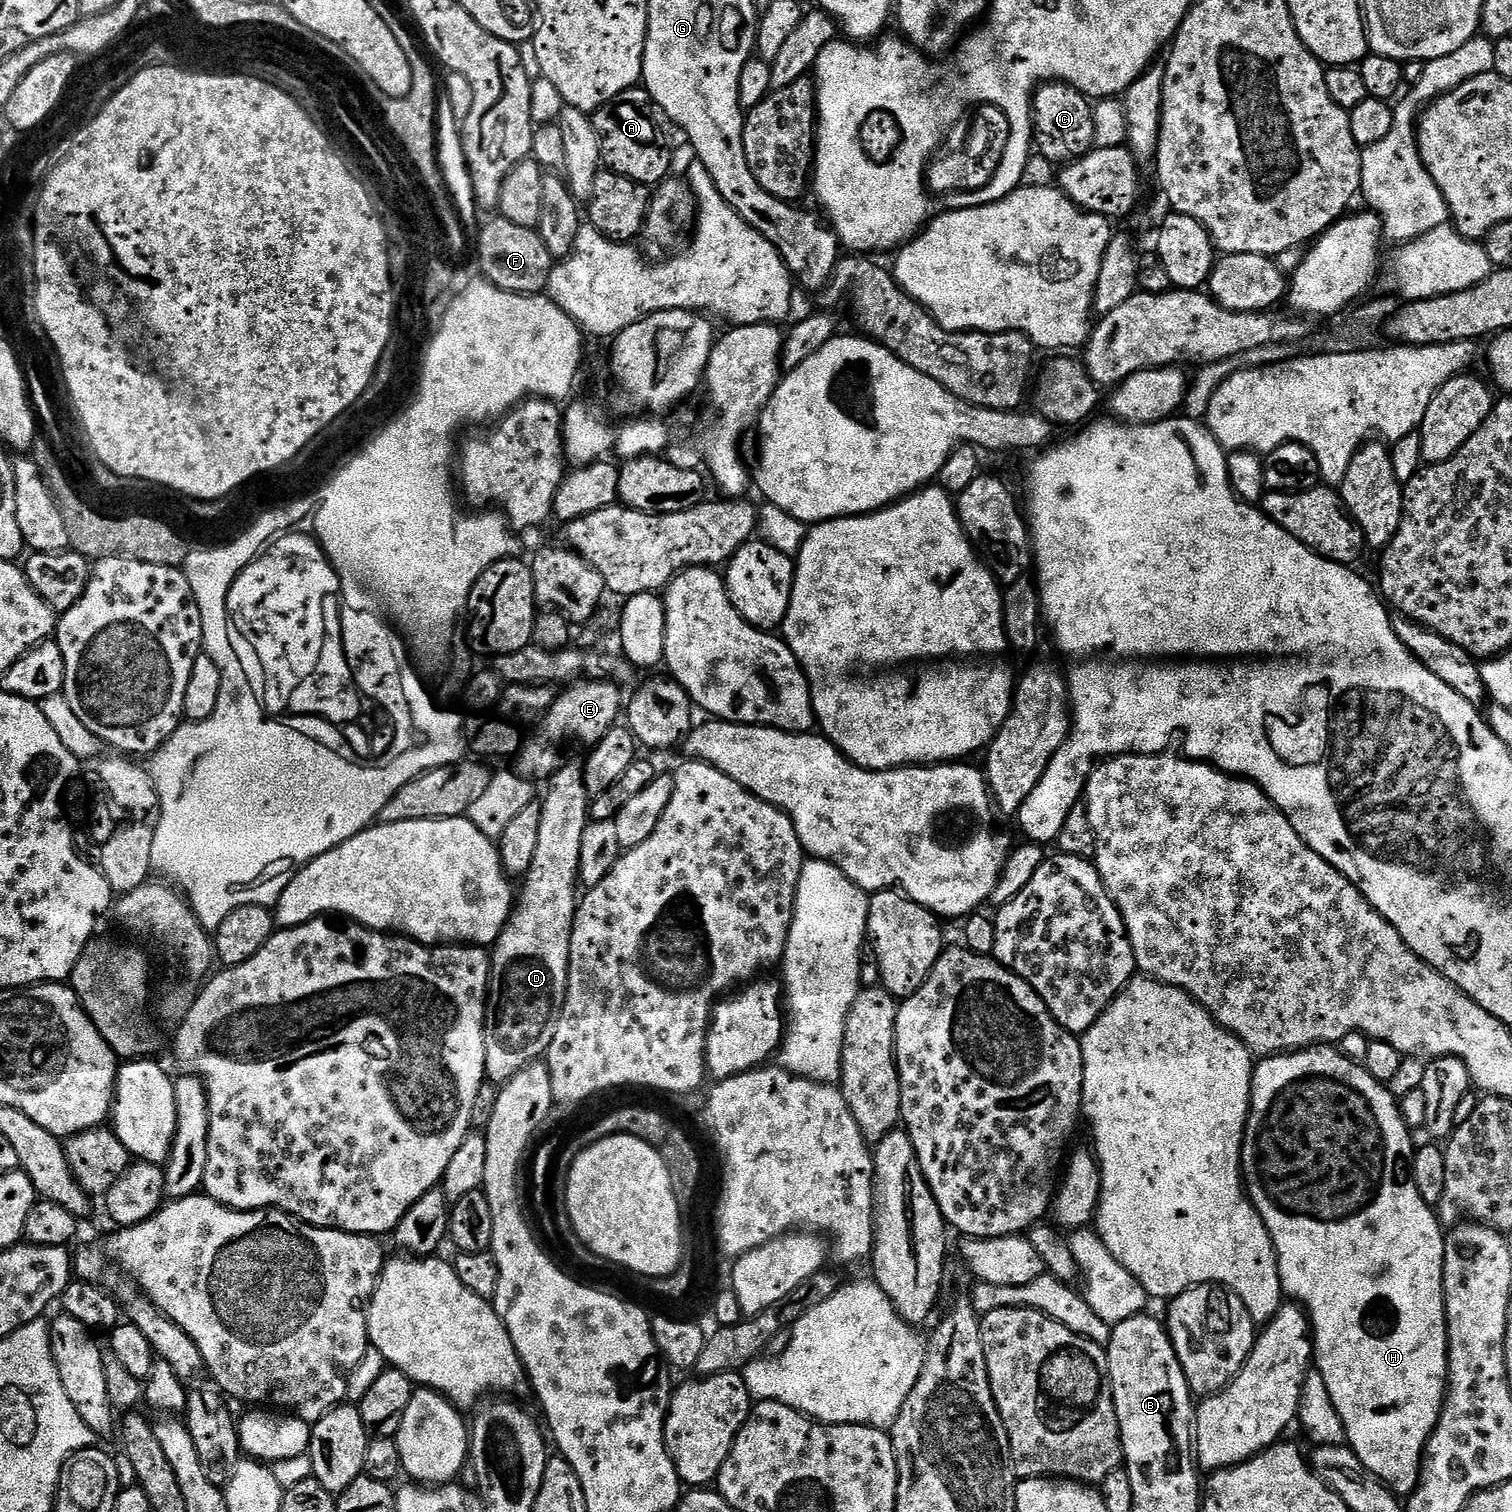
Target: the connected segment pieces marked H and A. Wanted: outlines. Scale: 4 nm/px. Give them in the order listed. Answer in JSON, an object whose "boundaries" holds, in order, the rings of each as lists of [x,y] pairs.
{"boundaries":[[[[1318,1044],[1315,1048],[1300,1048],[1297,1052],[1281,1052],[1278,1056],[1263,1057],[1253,1067],[1252,1101],[1248,1107],[1248,1125],[1244,1128],[1244,1141],[1242,1142],[1242,1150],[1240,1151],[1240,1171],[1244,1177],[1246,1195],[1258,1210],[1258,1214],[1262,1218],[1262,1222],[1272,1239],[1272,1245],[1276,1251],[1278,1274],[1280,1275],[1280,1286],[1283,1295],[1289,1301],[1299,1302],[1304,1311],[1308,1313],[1308,1318],[1312,1326],[1314,1368],[1315,1371],[1322,1374],[1322,1382],[1326,1382],[1326,1390],[1330,1390],[1330,1398],[1334,1402],[1334,1410],[1338,1410],[1338,1418],[1342,1418],[1347,1447],[1351,1448],[1354,1454],[1358,1454],[1362,1466],[1366,1466],[1366,1470],[1370,1470],[1370,1474],[1377,1476],[1389,1490],[1401,1498],[1411,1496],[1413,1490],[1416,1489],[1417,1481],[1420,1480],[1420,1465],[1424,1458],[1424,1447],[1428,1444],[1428,1440],[1436,1428],[1440,1412],[1444,1409],[1444,1397],[1448,1390],[1448,1319],[1444,1313],[1444,1237],[1446,1232],[1438,1219],[1437,1213],[1434,1211],[1433,1205],[1425,1202],[1422,1194],[1418,1194],[1418,1186],[1412,1180],[1414,1149],[1411,1144],[1411,1132],[1412,1129],[1409,1128],[1400,1113],[1400,1101],[1398,1097],[1390,1094],[1388,1086],[1382,1082],[1378,1082],[1378,1078],[1374,1078],[1374,1074],[1367,1072],[1364,1069],[1364,1065],[1346,1058],[1339,1047],[1330,1044]]],[[[637,86],[618,94],[591,113],[591,117],[594,130],[598,130],[600,158],[607,171],[645,186],[656,186],[669,179],[672,152],[668,149],[668,136],[660,125],[661,117],[652,96],[644,87]]]]}

